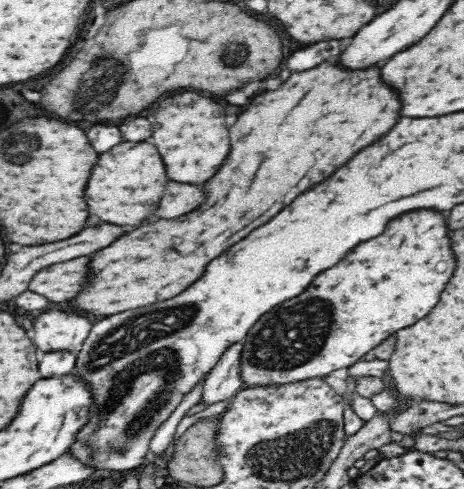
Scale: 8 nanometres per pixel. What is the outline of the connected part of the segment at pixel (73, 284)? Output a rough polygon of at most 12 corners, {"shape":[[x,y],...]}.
{"shape":[[90,257],[50,265],[30,289],[54,303],[88,283]]}

